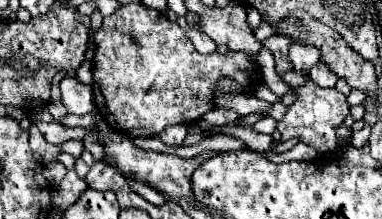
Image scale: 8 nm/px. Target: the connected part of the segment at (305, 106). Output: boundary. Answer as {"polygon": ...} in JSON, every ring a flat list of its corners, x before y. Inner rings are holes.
{"polygon":[[308,81,304,87,296,89,298,101,288,107,288,113,282,121,278,121,278,131,282,133,282,141,288,141,292,137,298,137,302,143,316,147,320,153,330,153,336,149,336,127,344,123,344,117,350,111,350,105,346,103,346,95,338,93,336,89,324,89]]}

